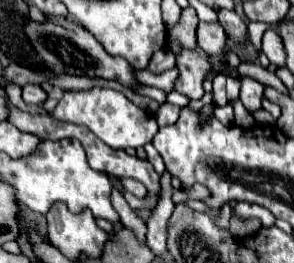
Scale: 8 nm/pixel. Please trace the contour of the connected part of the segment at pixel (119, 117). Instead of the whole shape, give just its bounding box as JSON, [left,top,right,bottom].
[52,88,158,148]

